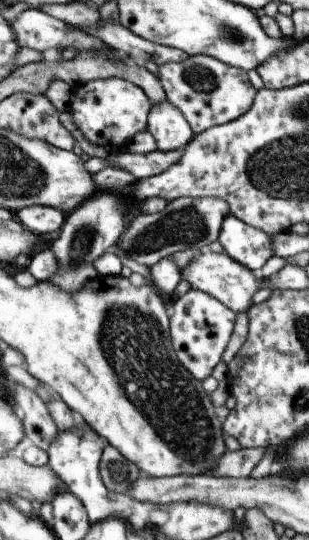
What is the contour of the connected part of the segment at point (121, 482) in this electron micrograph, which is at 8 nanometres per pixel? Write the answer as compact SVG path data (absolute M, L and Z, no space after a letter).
M113 445L104 448L100 460L100 475L111 492L127 495L131 488L129 484L138 479L139 471Z

